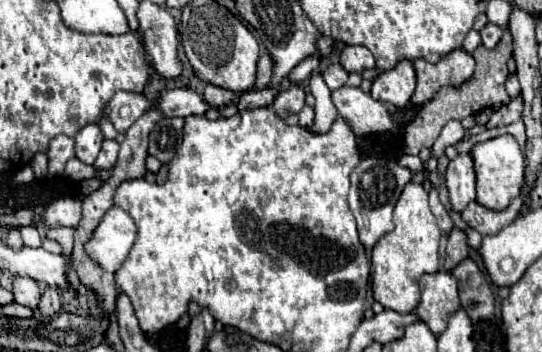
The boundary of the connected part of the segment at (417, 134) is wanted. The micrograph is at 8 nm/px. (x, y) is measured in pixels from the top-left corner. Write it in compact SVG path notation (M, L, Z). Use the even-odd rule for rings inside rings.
M505 30L499 44L493 48L493 50L487 50L485 46L479 46L473 56L475 56L475 62L477 62L477 68L475 68L475 74L469 82L465 82L463 86L459 88L441 88L437 92L437 98L433 98L433 102L427 102L425 106L421 106L421 110L417 112L415 120L407 126L407 132L405 132L405 144L403 144L403 150L407 154L419 154L421 148L431 148L433 142L437 140L441 128L449 122L449 120L463 120L467 116L473 116L485 108L493 108L495 104L503 104L507 106L511 102L507 90L505 90L505 80L509 76L509 70L507 70L507 60L511 58L511 52L513 52L513 42L511 42L511 32Z

